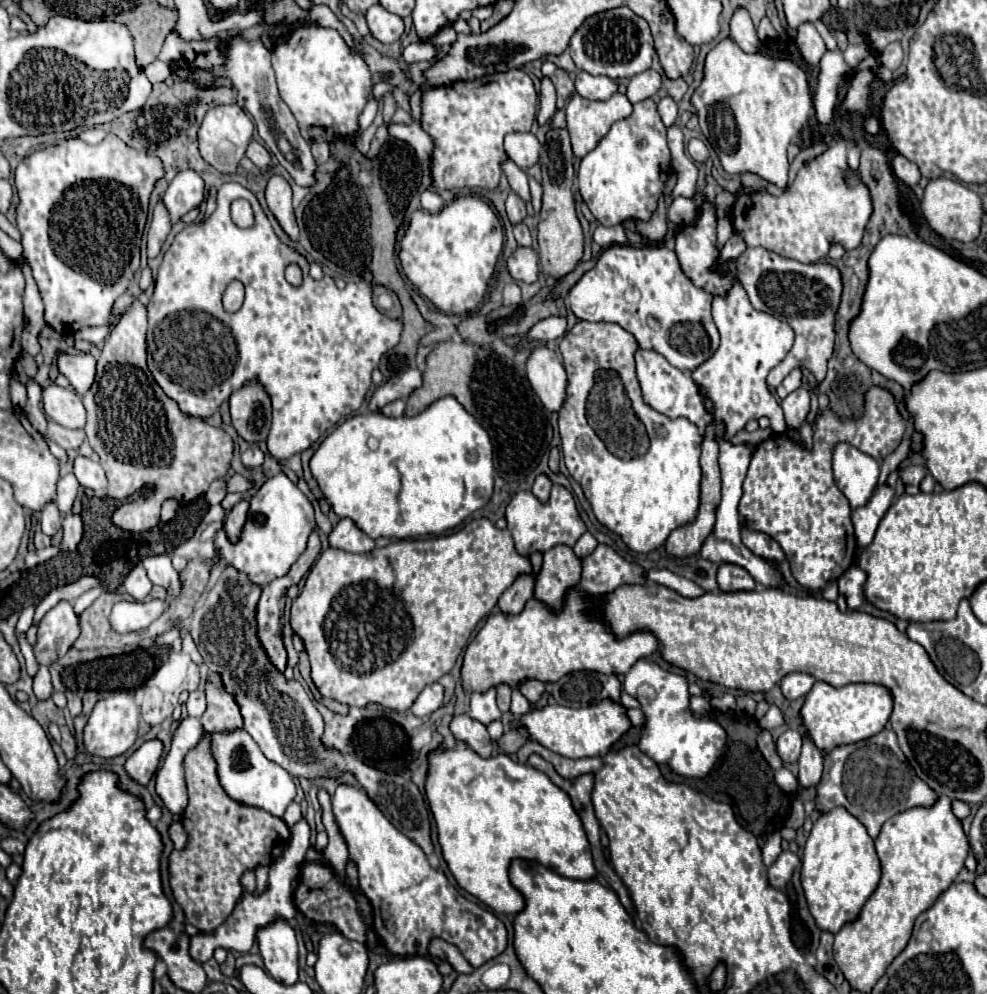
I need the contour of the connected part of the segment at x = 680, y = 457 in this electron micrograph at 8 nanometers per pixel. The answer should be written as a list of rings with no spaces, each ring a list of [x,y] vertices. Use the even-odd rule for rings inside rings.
[[[578,320],[574,324],[572,330],[566,332],[566,336],[560,342],[560,354],[564,360],[564,368],[568,372],[568,396],[566,396],[566,404],[564,408],[558,412],[558,424],[560,424],[560,436],[562,436],[562,452],[564,452],[564,464],[570,472],[570,476],[582,486],[586,500],[592,504],[592,510],[596,514],[596,518],[608,526],[612,532],[616,532],[626,544],[628,548],[632,548],[634,552],[650,552],[658,546],[664,544],[664,540],[668,538],[668,534],[682,526],[688,524],[690,520],[694,520],[696,512],[698,512],[698,500],[700,500],[700,484],[702,480],[702,471],[700,466],[702,434],[698,432],[698,428],[686,420],[686,418],[678,418],[678,420],[670,420],[668,416],[658,414],[654,408],[650,408],[644,398],[642,398],[642,390],[640,384],[636,380],[636,368],[634,368],[634,354],[638,350],[638,342],[634,340],[634,336],[630,332],[626,332],[620,324],[610,324],[610,322],[586,322],[586,320]]]

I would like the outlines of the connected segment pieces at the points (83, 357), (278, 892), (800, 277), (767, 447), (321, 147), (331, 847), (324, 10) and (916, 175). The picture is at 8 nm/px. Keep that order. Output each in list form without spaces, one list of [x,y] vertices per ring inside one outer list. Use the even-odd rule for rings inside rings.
[[[60,352],[56,358],[56,364],[58,364],[58,370],[70,380],[70,384],[80,396],[84,396],[90,390],[96,374],[96,360],[92,354]]]
[[[300,820],[296,826],[290,828],[290,842],[284,848],[284,852],[280,854],[280,858],[276,858],[270,866],[270,888],[266,894],[262,894],[260,898],[252,896],[252,894],[244,894],[242,900],[236,904],[234,912],[228,916],[228,920],[216,928],[216,932],[212,934],[198,934],[190,940],[190,956],[204,964],[212,958],[216,948],[226,948],[226,950],[238,950],[238,952],[248,952],[256,940],[256,928],[266,926],[268,922],[276,920],[278,916],[286,918],[286,920],[294,920],[294,904],[290,906],[290,898],[292,898],[292,880],[298,876],[298,868],[304,862],[304,854],[310,848],[310,828],[306,824],[306,820]]]
[[[758,246],[746,248],[736,258],[736,270],[752,306],[760,312],[768,312],[780,320],[786,320],[796,334],[794,346],[786,358],[770,370],[768,388],[774,390],[794,368],[802,366],[808,368],[818,382],[822,382],[826,378],[826,362],[832,358],[834,350],[834,316],[842,294],[838,268],[830,264],[802,264]]]
[[[868,388],[864,396],[862,416],[854,420],[842,420],[840,416],[830,412],[830,408],[818,414],[818,422],[812,436],[814,438],[812,450],[804,448],[796,440],[790,440],[786,434],[768,436],[762,444],[756,446],[752,454],[748,476],[744,480],[744,496],[738,506],[740,520],[746,524],[746,528],[754,532],[764,532],[780,544],[798,584],[802,584],[808,590],[822,590],[828,582],[838,580],[838,576],[842,576],[842,572],[846,572],[852,566],[856,556],[856,536],[850,520],[850,504],[834,484],[834,476],[832,476],[832,452],[836,444],[848,442],[850,446],[870,454],[872,458],[882,460],[896,450],[896,446],[904,436],[904,430],[906,430],[906,422],[896,406],[894,396],[886,388]]]
[[[326,142],[312,144],[312,156],[314,156],[314,160],[316,160],[318,166],[324,164],[324,162],[328,160],[328,156],[330,156],[330,148],[328,148],[328,144],[326,144]]]
[[[320,788],[318,790],[318,802],[322,808],[322,824],[326,828],[326,834],[330,838],[328,848],[322,852],[322,858],[338,872],[338,876],[342,876],[342,882],[346,882],[346,864],[348,864],[348,848],[344,844],[344,838],[334,822],[334,814],[330,810],[330,794]]]
[[[314,4],[314,6],[308,10],[308,14],[310,14],[310,20],[316,22],[316,24],[328,26],[328,28],[336,28],[336,30],[344,36],[344,40],[348,42],[348,46],[352,46],[352,38],[350,38],[346,26],[336,18],[336,14],[334,14],[326,4]]]
[[[900,154],[892,160],[892,172],[894,172],[894,176],[896,176],[898,180],[902,180],[902,182],[908,184],[908,186],[916,186],[916,184],[920,182],[920,178],[922,178],[920,168],[918,168],[912,160],[906,160],[906,158],[900,156]]]

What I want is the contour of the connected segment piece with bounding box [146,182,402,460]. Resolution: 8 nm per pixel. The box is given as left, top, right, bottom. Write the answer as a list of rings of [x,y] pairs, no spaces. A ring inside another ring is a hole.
[[[236,182],[218,188],[216,212],[204,224],[190,224],[176,234],[174,244],[166,250],[158,269],[147,317],[148,370],[156,384],[184,414],[210,418],[232,392],[242,388],[242,384],[254,378],[262,382],[274,406],[268,450],[278,460],[308,450],[340,418],[360,408],[372,386],[372,368],[378,366],[382,354],[398,344],[402,332],[398,320],[392,320],[374,308],[370,284],[350,282],[340,290],[330,276],[312,280],[308,274],[308,262],[278,240],[256,196]],[[236,198],[246,198],[250,202],[254,210],[254,226],[238,228],[230,220],[230,202]],[[288,264],[300,266],[304,274],[302,286],[294,288],[284,280],[284,268]],[[236,278],[242,280],[246,298],[238,312],[228,314],[224,312],[220,298],[226,286]]]

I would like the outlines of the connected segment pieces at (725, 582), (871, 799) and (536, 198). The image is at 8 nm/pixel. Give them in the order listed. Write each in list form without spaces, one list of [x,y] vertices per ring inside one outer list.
[[[722,564],[718,568],[718,586],[722,592],[742,592],[742,590],[756,590],[754,578],[734,564]]]
[[[884,728],[872,738],[830,750],[824,756],[824,774],[816,786],[816,808],[820,812],[844,806],[868,828],[872,838],[878,836],[882,824],[894,814],[914,806],[932,806],[936,798],[936,792],[908,766],[892,728]]]
[[[530,176],[528,178],[530,180],[530,194],[532,194],[532,204],[534,204],[534,210],[536,212],[540,212],[540,200],[542,200],[542,186],[540,186],[540,182],[534,178],[534,176]]]

